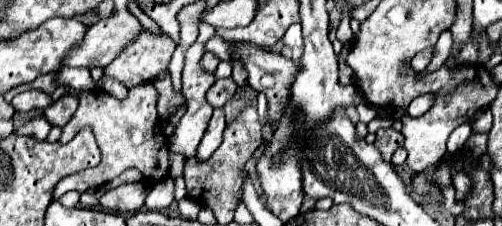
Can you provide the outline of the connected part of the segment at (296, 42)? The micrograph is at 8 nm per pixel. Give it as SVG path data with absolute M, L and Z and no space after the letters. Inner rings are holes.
M296 23L296 25L292 25L292 27L288 29L288 33L284 35L282 43L284 43L284 45L288 45L288 47L292 47L292 49L294 49L294 47L303 46L303 34L300 23Z

